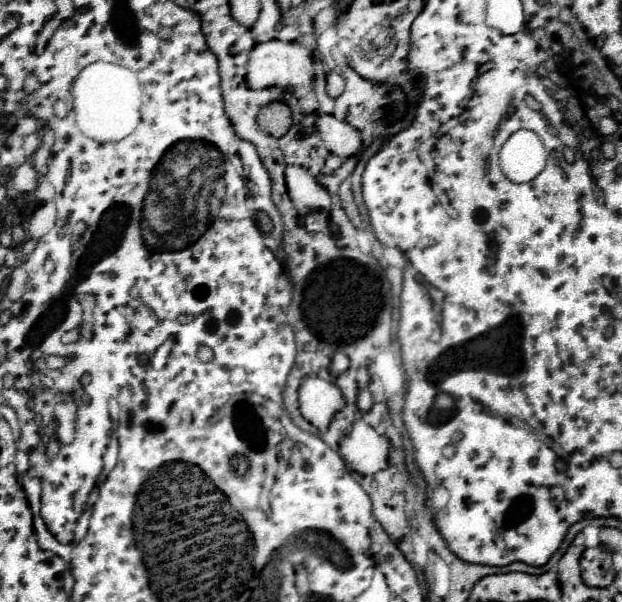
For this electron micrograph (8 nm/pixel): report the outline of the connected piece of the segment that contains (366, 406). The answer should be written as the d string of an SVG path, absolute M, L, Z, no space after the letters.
M361 383L359 385L359 395L357 395L357 407L361 411L369 411L371 405L373 405L373 399L371 399L371 393L365 393L367 391L367 385Z

